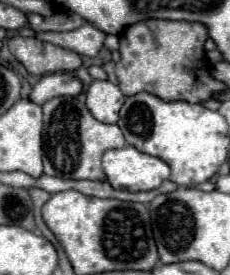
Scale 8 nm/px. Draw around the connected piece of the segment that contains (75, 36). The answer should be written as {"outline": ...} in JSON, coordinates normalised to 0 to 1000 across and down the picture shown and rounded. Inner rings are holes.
{"outline":[[[361,84],[326,113],[170,116],[157,138],[178,142],[178,149],[213,149],[230,164],[257,164],[274,178],[326,185],[343,200],[413,207],[413,200],[430,200],[439,171],[448,171],[457,120],[439,120],[430,105],[413,105],[396,84]]]}

